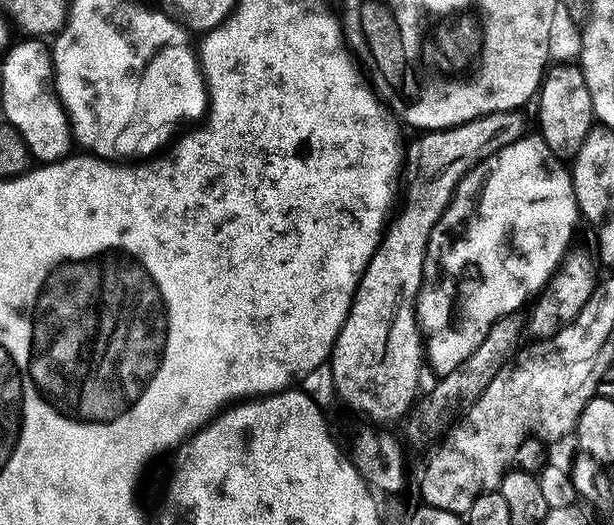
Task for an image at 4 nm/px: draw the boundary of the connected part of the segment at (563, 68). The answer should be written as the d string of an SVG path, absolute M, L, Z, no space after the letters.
M574 62L555 63L542 78L542 86L536 97L537 104L537 131L544 138L544 142L548 142L548 150L552 150L552 154L560 158L577 156L584 138L596 124L592 97L579 65Z

